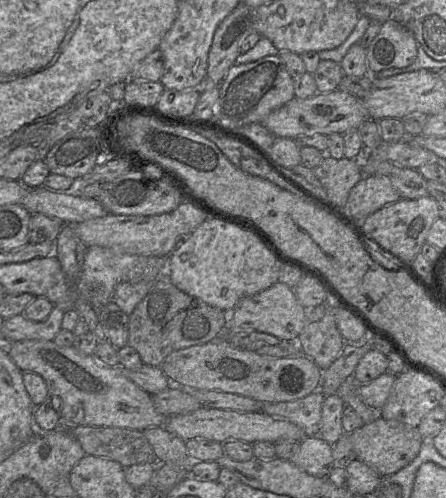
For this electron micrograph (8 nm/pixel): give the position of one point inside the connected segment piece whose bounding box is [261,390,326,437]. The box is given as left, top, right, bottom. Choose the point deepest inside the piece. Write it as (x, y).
(306, 412)

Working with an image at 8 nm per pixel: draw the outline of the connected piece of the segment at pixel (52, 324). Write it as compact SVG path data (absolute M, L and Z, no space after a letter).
M54 307L43 321L32 321L23 314L4 319L1 337L6 341L46 340L52 341L60 331L65 311Z

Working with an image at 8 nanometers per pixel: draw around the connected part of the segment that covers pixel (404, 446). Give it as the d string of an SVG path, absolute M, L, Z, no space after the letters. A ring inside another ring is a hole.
M382 417L364 424L349 434L356 459L366 463L381 476L394 474L408 465L419 454L423 443L423 437L419 433L418 427L386 420Z

